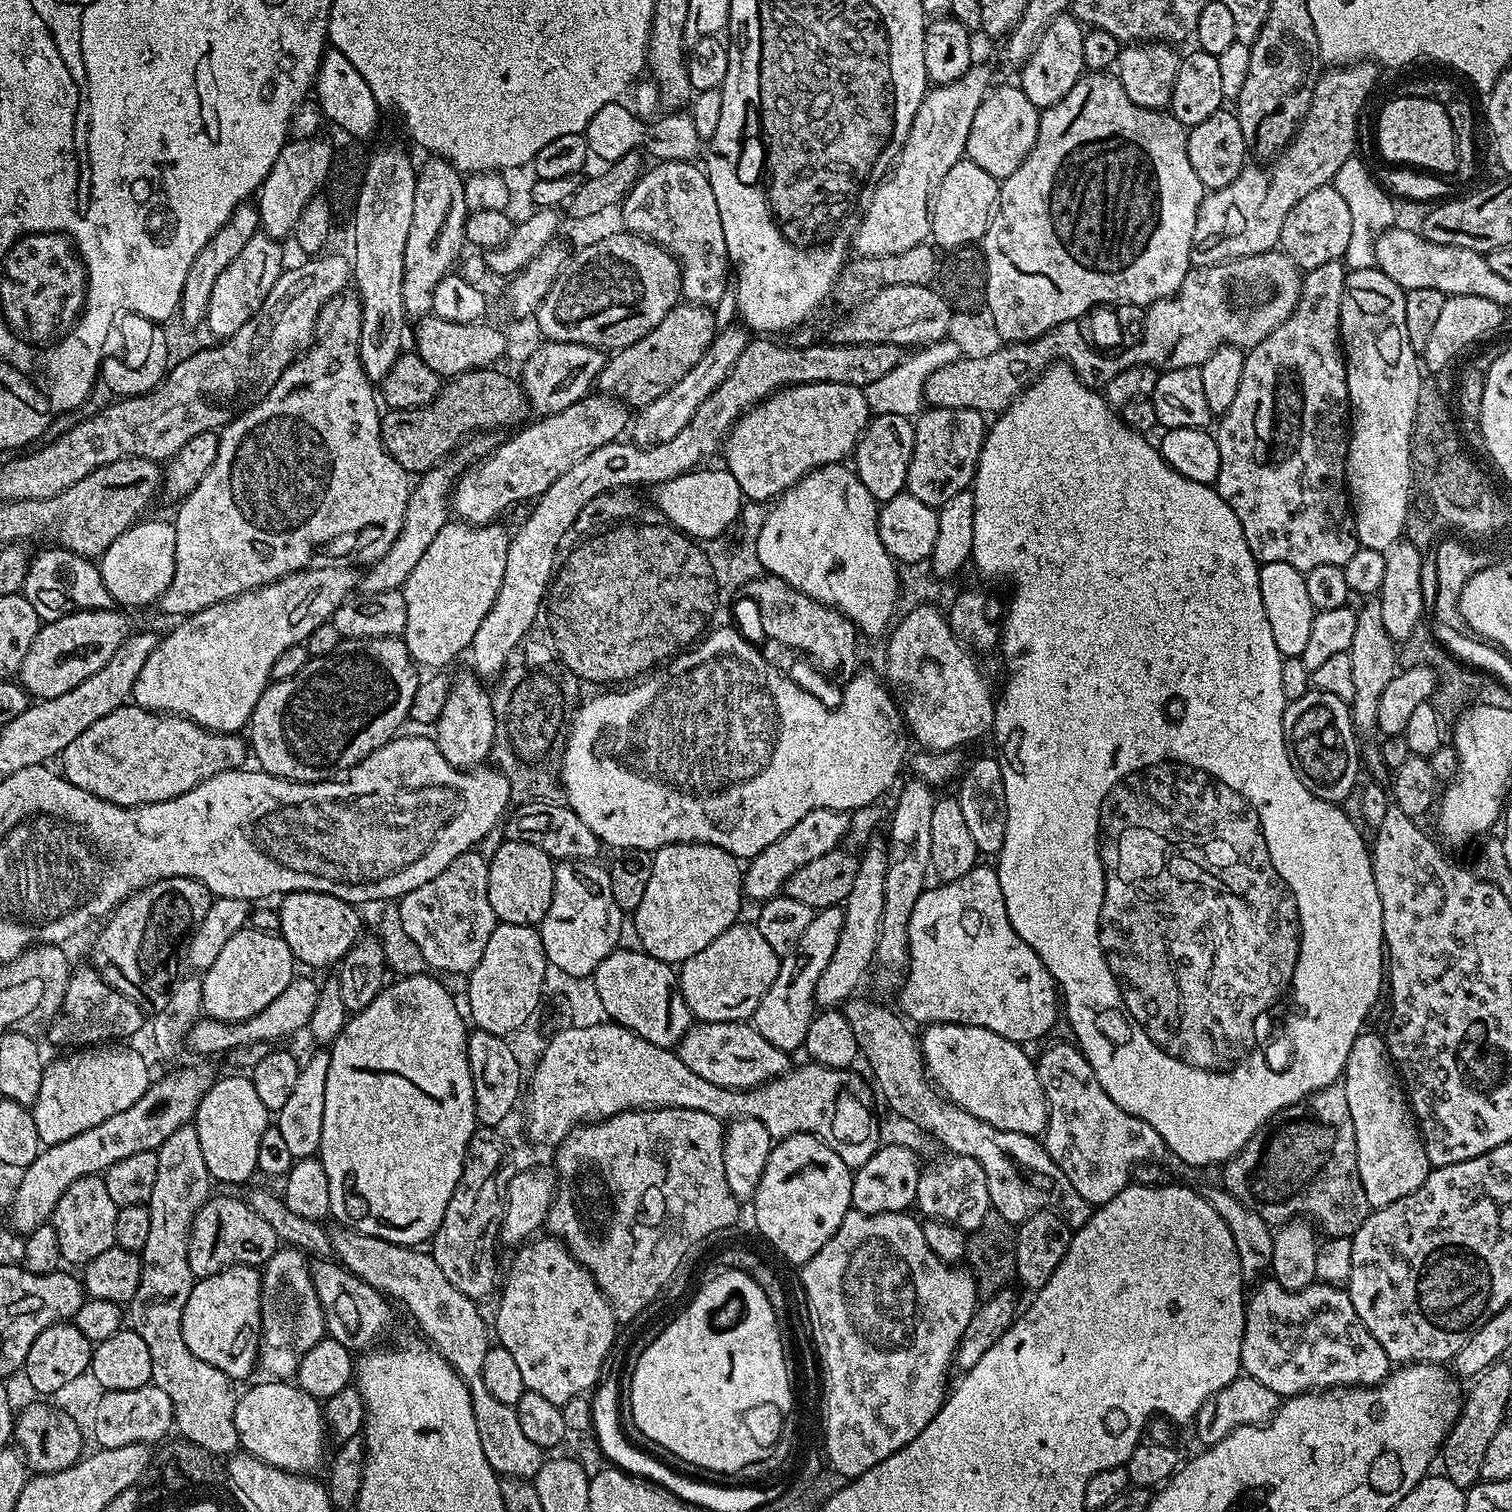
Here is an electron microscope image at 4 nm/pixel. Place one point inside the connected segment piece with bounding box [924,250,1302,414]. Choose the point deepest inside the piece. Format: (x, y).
(1236, 303)

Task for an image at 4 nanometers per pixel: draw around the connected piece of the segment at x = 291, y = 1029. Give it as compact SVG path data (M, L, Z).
M297 975L286 986L286 990L282 990L282 994L278 994L278 998L274 998L274 1002L270 1002L270 1006L266 1006L266 1010L258 1010L258 1014L254 1014L245 1020L214 1020L211 1018L201 1018L197 1020L192 1031L187 1036L187 1043L192 1044L192 1048L197 1052L197 1057L212 1058L208 1056L216 1056L227 1053L231 1048L238 1046L246 1046L247 1043L264 1043L275 1042L283 1036L292 1036L295 1032L304 1032L309 1027L311 1015L314 1014L314 1008L318 1004L320 989L317 981L307 980L306 977Z

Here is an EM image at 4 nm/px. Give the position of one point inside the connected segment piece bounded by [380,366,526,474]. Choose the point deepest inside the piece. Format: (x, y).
(418, 439)

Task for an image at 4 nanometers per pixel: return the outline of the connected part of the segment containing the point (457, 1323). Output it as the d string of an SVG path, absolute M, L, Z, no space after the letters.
M343 1226L333 1227L330 1239L332 1256L343 1265L345 1270L362 1278L362 1282L369 1284L375 1292L393 1301L394 1299L401 1300L408 1307L409 1314L416 1319L417 1326L424 1331L423 1339L431 1344L442 1358L446 1358L446 1362L450 1362L452 1369L462 1378L462 1382L468 1388L468 1393L472 1396L474 1423L478 1425L478 1439L482 1442L482 1451L486 1454L486 1462L490 1462L496 1475L499 1477L516 1476L518 1479L529 1481L535 1478L538 1470L544 1464L545 1453L538 1446L534 1446L530 1438L526 1438L526 1433L523 1432L522 1425L518 1422L515 1407L506 1402L498 1402L498 1398L490 1398L490 1390L486 1390L482 1382L482 1358L486 1358L486 1350L490 1347L490 1324L489 1321L488 1324L484 1321L484 1316L480 1313L481 1305L471 1300L466 1294L462 1294L458 1286L453 1286L446 1278L446 1274L442 1274L438 1262L434 1262L431 1251L423 1247L386 1242L382 1238L374 1238L370 1234L362 1234L354 1231L353 1228Z

